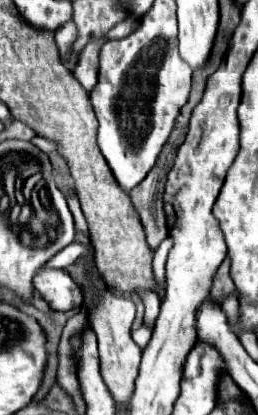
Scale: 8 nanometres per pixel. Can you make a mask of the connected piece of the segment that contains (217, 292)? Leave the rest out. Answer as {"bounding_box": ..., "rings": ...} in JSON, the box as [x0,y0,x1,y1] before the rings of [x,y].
{"bounding_box":[211,258,235,302],"rings":[[[225,258],[215,274],[215,280],[213,280],[213,288],[211,288],[211,298],[215,302],[221,302],[225,296],[231,296],[235,292],[235,284],[229,276],[229,258]]]}

